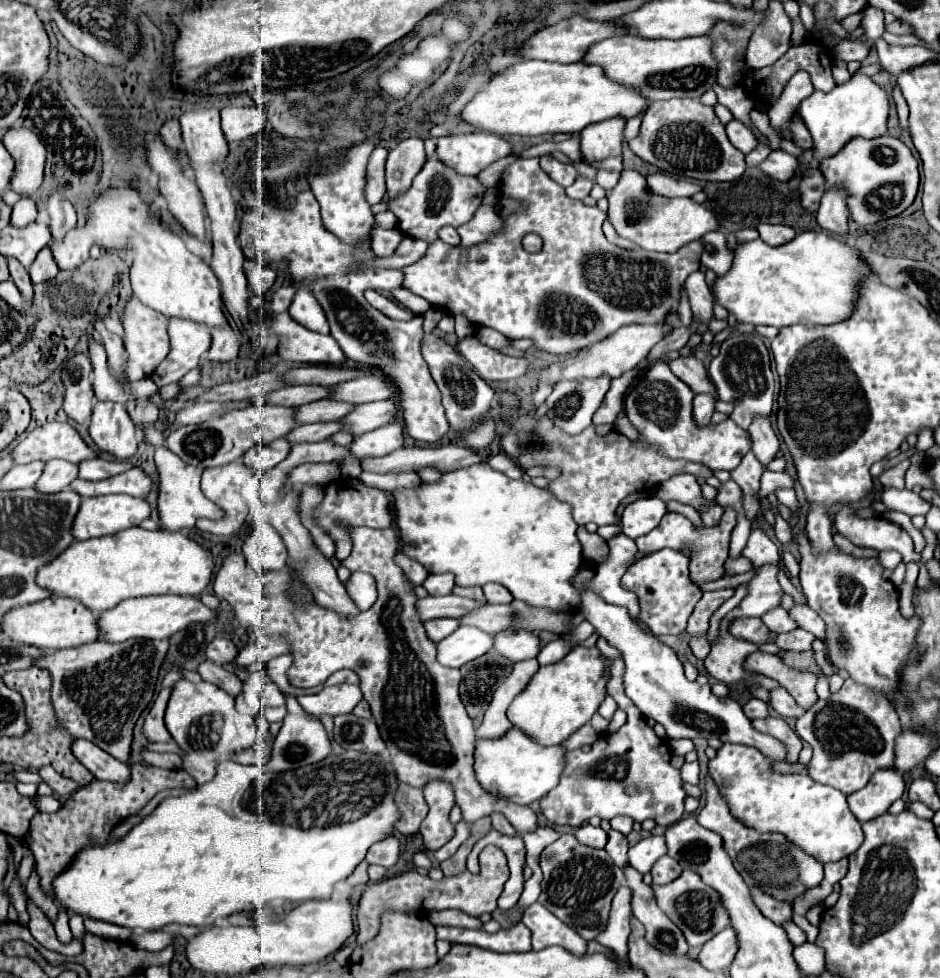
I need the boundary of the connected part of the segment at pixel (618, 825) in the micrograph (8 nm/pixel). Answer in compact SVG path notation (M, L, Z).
M617 816L617 818L611 818L611 828L613 830L619 830L621 834L629 834L633 830L633 820L629 816Z

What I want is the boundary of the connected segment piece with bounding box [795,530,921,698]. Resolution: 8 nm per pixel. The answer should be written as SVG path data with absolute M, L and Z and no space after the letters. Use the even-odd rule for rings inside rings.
M799 530L795 542L801 552L801 590L807 604L827 622L827 654L833 666L845 668L859 684L891 698L899 688L899 670L913 648L921 620L915 616L905 620L899 612L899 592L891 580L883 576L885 568L879 558L855 558L837 546L825 554L813 552L813 546Z

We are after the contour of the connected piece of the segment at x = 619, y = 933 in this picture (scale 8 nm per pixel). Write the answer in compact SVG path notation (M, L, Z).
M621 886L619 892L613 898L613 908L609 914L609 924L605 932L597 936L597 942L611 948L617 958L627 958L627 938L629 938L629 920L633 916L631 910L631 890L627 886Z

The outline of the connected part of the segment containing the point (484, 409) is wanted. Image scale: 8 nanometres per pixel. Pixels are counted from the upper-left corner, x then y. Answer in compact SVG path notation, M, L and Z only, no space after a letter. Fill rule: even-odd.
M435 308L423 314L423 318L425 318L425 324L423 324L423 330L425 330L425 338L423 338L423 358L429 364L429 370L431 370L431 376L433 376L435 384L437 384L437 388L441 390L443 406L445 406L447 420L449 420L451 428L455 432L469 432L491 410L491 400L495 396L495 390L483 378L479 378L475 374L475 370L471 370L471 368L465 366L465 362L461 360L461 356L457 354L457 350L453 346L449 346L445 340L433 336L433 328L435 328L435 324L443 316L445 316L445 310L435 310Z

